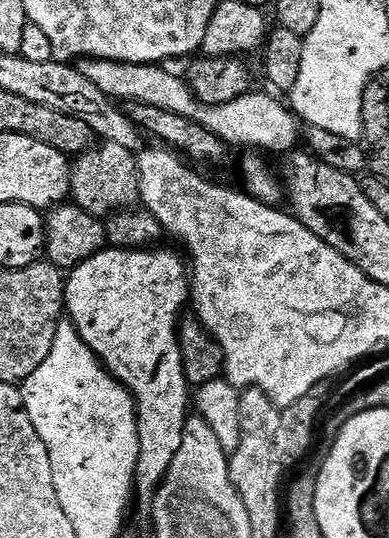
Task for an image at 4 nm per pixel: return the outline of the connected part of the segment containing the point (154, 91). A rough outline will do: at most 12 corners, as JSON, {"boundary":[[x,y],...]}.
{"boundary":[[78,60],[123,105],[197,121],[232,148],[290,153],[301,123],[276,96],[205,106],[153,63]]}

